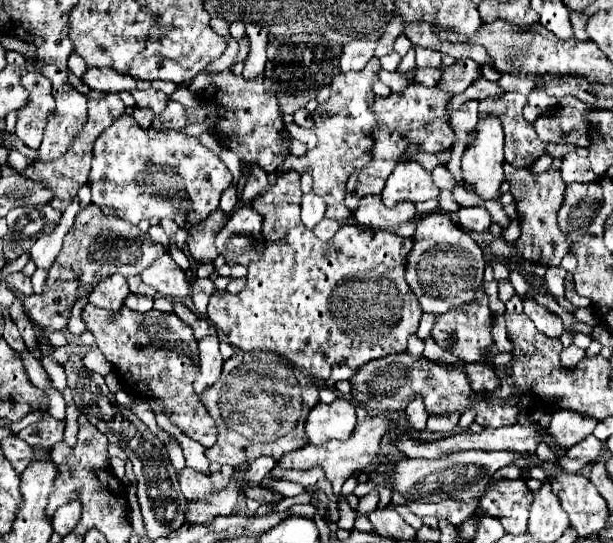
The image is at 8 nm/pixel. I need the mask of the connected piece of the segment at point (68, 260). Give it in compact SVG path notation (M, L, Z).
M94 203L78 211L72 229L66 233L62 251L48 271L48 285L42 295L24 297L24 313L42 333L52 333L58 329L66 329L70 319L70 309L78 297L88 295L94 285L106 275L122 273L124 277L142 273L158 255L162 255L164 247L150 241L148 235L138 233L124 219L114 219L110 215L102 215Z

